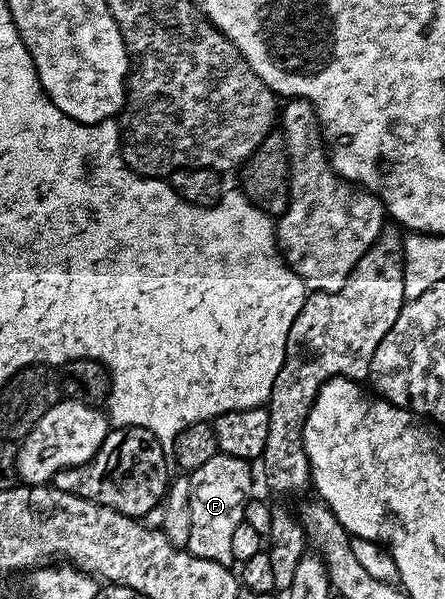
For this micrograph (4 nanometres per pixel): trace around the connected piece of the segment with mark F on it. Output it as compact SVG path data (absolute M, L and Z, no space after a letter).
M217 453L213 460L190 471L192 484L189 508L193 511L193 525L185 548L193 556L219 562L225 567L230 567L235 562L233 532L244 522L243 513L253 494L251 470L247 466L250 465L246 458Z

